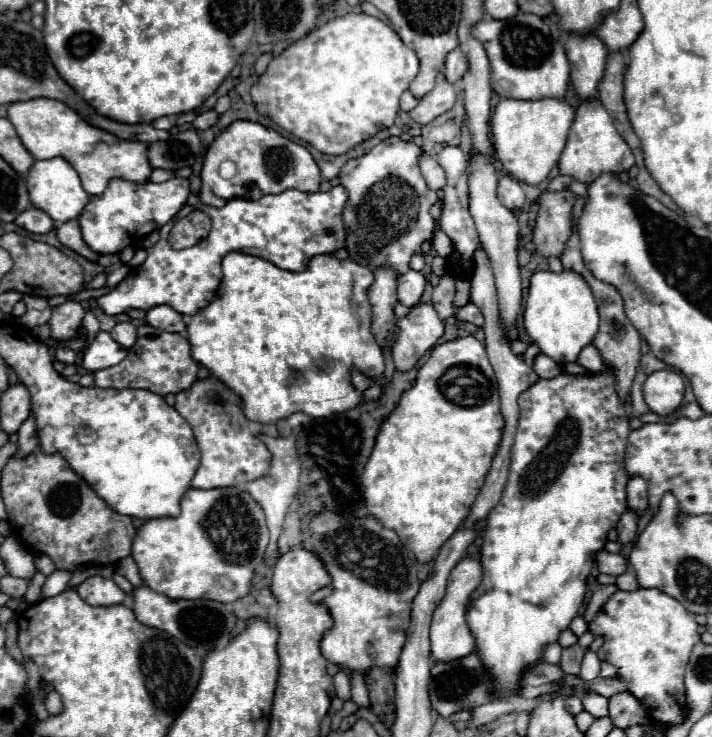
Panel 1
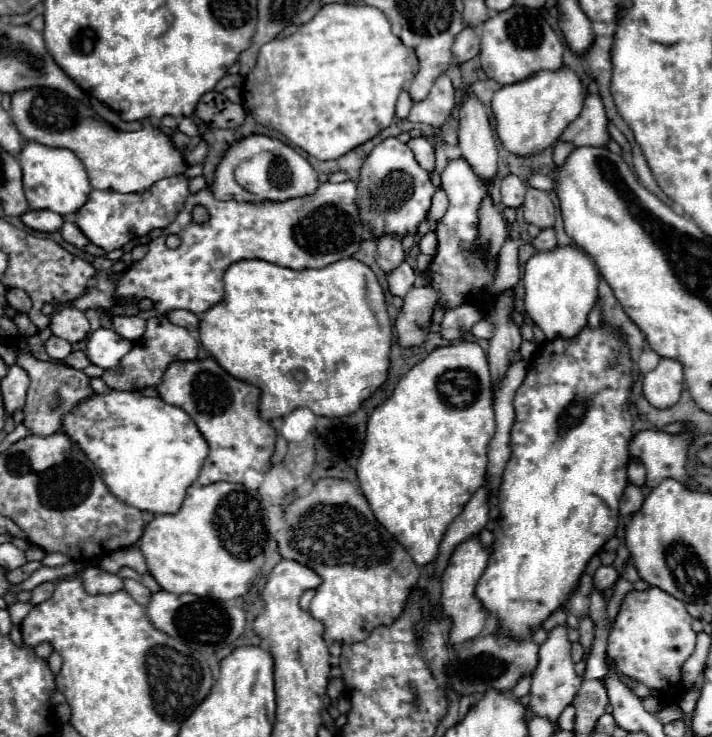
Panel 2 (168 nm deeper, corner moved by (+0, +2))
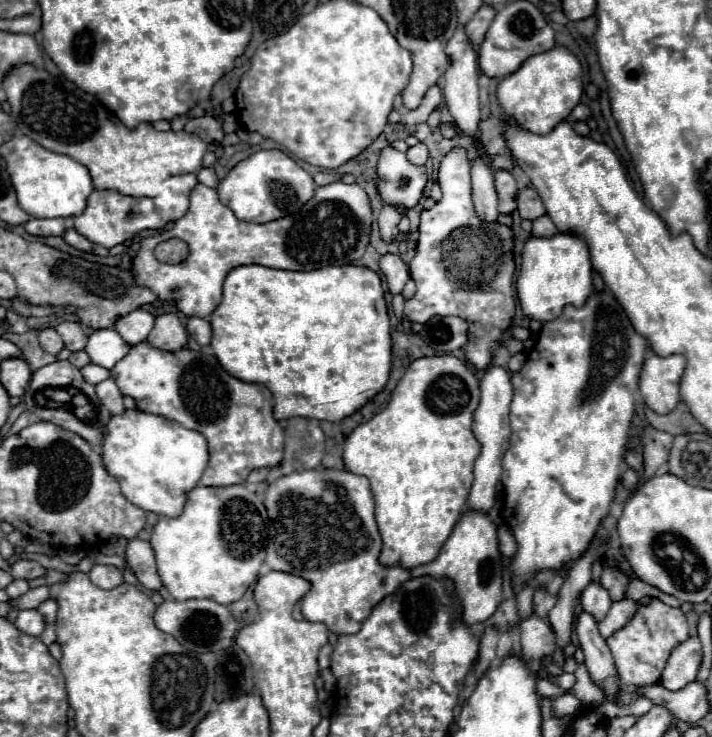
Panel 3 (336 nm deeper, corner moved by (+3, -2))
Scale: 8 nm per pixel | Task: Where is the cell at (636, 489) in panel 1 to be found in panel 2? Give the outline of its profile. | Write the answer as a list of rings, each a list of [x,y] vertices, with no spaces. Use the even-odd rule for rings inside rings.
[[[632,459],[628,463],[628,483],[642,487],[644,481],[646,481],[646,469],[644,469],[644,465],[638,463],[636,459]]]

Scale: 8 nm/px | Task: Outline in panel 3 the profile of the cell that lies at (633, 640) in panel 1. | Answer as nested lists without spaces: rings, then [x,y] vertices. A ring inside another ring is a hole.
[[[651,599],[649,605],[639,605],[637,615],[607,639],[607,647],[611,649],[621,687],[655,685],[669,659],[669,651],[673,651],[673,647],[677,647],[677,643],[687,637],[689,627],[681,609],[673,609],[659,599]]]

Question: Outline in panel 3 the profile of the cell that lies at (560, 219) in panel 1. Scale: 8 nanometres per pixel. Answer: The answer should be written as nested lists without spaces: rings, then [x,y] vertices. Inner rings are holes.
[[[523,187],[517,193],[517,211],[523,219],[537,219],[541,215],[545,215],[545,207],[541,197],[537,195],[537,191],[533,187]]]

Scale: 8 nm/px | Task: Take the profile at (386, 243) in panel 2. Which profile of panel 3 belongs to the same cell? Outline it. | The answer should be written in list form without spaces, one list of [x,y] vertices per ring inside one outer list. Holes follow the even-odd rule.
[[[383,203],[383,209],[381,209],[377,221],[379,221],[379,229],[381,229],[381,235],[383,235],[385,241],[393,241],[399,235],[397,225],[399,225],[401,217],[403,215],[401,215],[401,211],[397,207]]]

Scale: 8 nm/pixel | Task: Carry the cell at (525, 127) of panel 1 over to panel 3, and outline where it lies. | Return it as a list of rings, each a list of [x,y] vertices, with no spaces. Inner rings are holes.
[[[555,45],[549,51],[531,55],[515,73],[507,75],[499,87],[497,97],[503,113],[515,117],[527,131],[545,135],[557,123],[567,119],[571,109],[583,95],[583,71],[579,59],[563,45]]]

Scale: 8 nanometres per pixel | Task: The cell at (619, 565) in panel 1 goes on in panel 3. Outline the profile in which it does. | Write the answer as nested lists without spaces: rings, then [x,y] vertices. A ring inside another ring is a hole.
[[[589,583],[589,587],[581,593],[581,605],[587,613],[595,617],[595,621],[601,621],[607,615],[611,603],[613,601],[609,593],[599,583]]]

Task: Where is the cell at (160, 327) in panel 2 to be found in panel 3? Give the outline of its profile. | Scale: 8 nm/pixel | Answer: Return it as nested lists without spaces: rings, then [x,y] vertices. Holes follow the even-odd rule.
[[[163,313],[155,319],[155,327],[149,333],[147,341],[157,349],[177,351],[181,347],[187,347],[187,331],[175,313]]]

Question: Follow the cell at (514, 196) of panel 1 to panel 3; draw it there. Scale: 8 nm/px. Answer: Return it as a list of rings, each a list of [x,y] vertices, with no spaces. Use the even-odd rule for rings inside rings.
[[[495,171],[495,189],[499,197],[499,213],[513,213],[517,209],[517,181],[509,171]]]

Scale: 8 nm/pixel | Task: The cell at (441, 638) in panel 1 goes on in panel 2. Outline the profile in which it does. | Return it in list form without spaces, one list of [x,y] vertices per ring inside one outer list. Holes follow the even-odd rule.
[[[478,537],[468,539],[468,543],[460,543],[460,547],[456,547],[456,551],[454,551],[444,575],[442,575],[440,613],[442,613],[442,617],[450,619],[450,623],[452,623],[450,639],[448,639],[448,643],[452,647],[478,637],[482,633],[482,629],[484,629],[486,611],[484,611],[482,603],[474,597],[474,587],[476,587],[478,579],[482,577],[482,573],[486,569],[486,563],[488,563],[488,551],[480,545]]]

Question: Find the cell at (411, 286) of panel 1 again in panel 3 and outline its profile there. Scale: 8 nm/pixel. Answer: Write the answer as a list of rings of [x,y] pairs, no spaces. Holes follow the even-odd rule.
[[[385,253],[381,257],[381,271],[385,273],[387,277],[387,287],[393,295],[401,293],[405,281],[409,279],[409,269],[407,265],[403,263],[403,259],[399,255],[393,255],[393,253]]]

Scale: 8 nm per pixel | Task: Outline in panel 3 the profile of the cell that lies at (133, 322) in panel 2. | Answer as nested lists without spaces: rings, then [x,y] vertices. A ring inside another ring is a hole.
[[[137,309],[137,311],[131,311],[129,315],[121,317],[117,323],[115,323],[115,329],[119,331],[119,335],[129,343],[129,345],[137,345],[141,341],[147,339],[149,331],[153,329],[153,321],[155,317],[145,311],[145,309]]]

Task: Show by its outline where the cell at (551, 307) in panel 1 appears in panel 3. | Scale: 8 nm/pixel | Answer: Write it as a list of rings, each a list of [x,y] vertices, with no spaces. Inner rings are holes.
[[[557,231],[551,237],[531,235],[523,247],[523,263],[517,277],[517,295],[521,309],[527,317],[545,323],[545,319],[555,319],[561,315],[565,305],[581,307],[585,295],[593,291],[591,283],[591,259],[587,243],[581,235]]]

